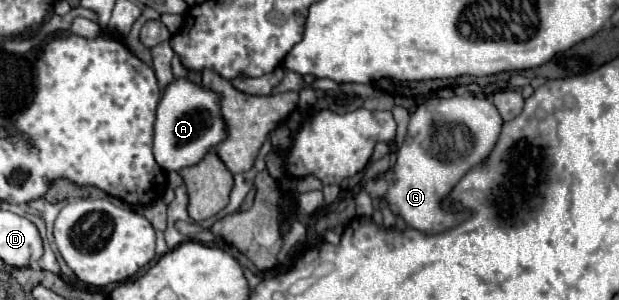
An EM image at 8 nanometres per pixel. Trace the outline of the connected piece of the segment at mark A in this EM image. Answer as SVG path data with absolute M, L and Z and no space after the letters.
M174 80L164 98L158 104L154 126L154 158L164 170L180 170L192 166L204 158L204 154L224 138L224 118L220 118L220 106L216 106L216 94L208 94L204 86L196 86L188 80Z

